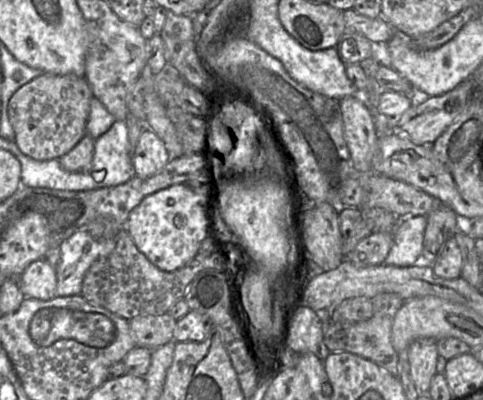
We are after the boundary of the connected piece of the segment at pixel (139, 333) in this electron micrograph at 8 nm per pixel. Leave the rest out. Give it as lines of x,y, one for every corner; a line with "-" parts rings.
168,313
144,315
129,321
129,327
136,346
158,348
173,340
176,320

